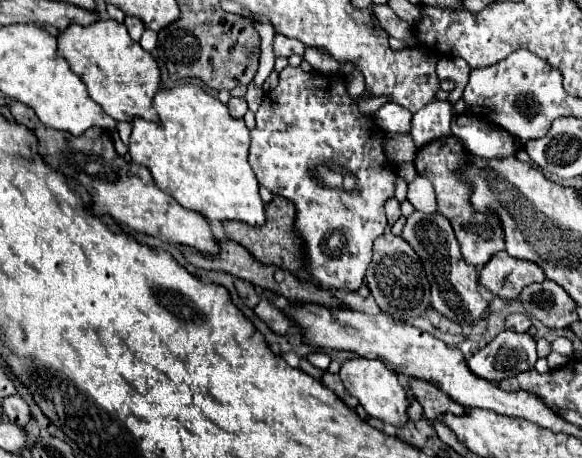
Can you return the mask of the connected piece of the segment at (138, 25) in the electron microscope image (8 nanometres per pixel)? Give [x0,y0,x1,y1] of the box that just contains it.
[125,17,145,41]

